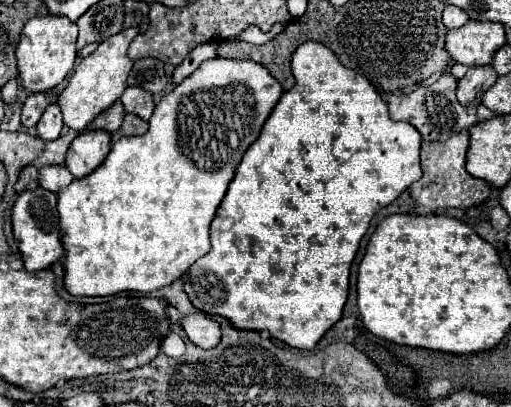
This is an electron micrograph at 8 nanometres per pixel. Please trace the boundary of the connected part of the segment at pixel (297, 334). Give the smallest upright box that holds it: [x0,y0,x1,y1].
[185,42,421,350]

